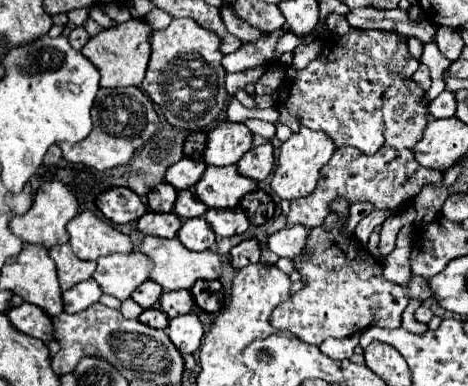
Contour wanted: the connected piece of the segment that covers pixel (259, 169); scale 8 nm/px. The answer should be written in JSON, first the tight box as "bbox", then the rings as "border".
{"bbox":[237,144,273,182],"border":[[[261,144],[257,148],[251,148],[239,162],[237,162],[237,170],[239,174],[261,182],[269,176],[269,172],[273,170],[273,146],[271,144]]]}

